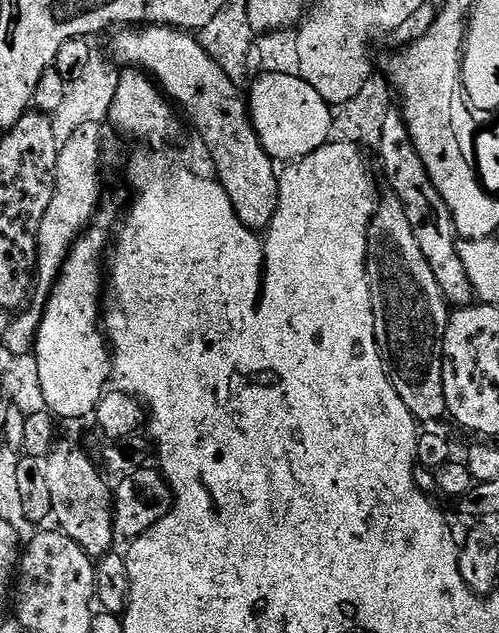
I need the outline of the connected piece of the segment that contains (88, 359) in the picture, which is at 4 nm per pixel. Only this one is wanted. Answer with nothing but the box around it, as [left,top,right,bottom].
[34,228,112,417]

